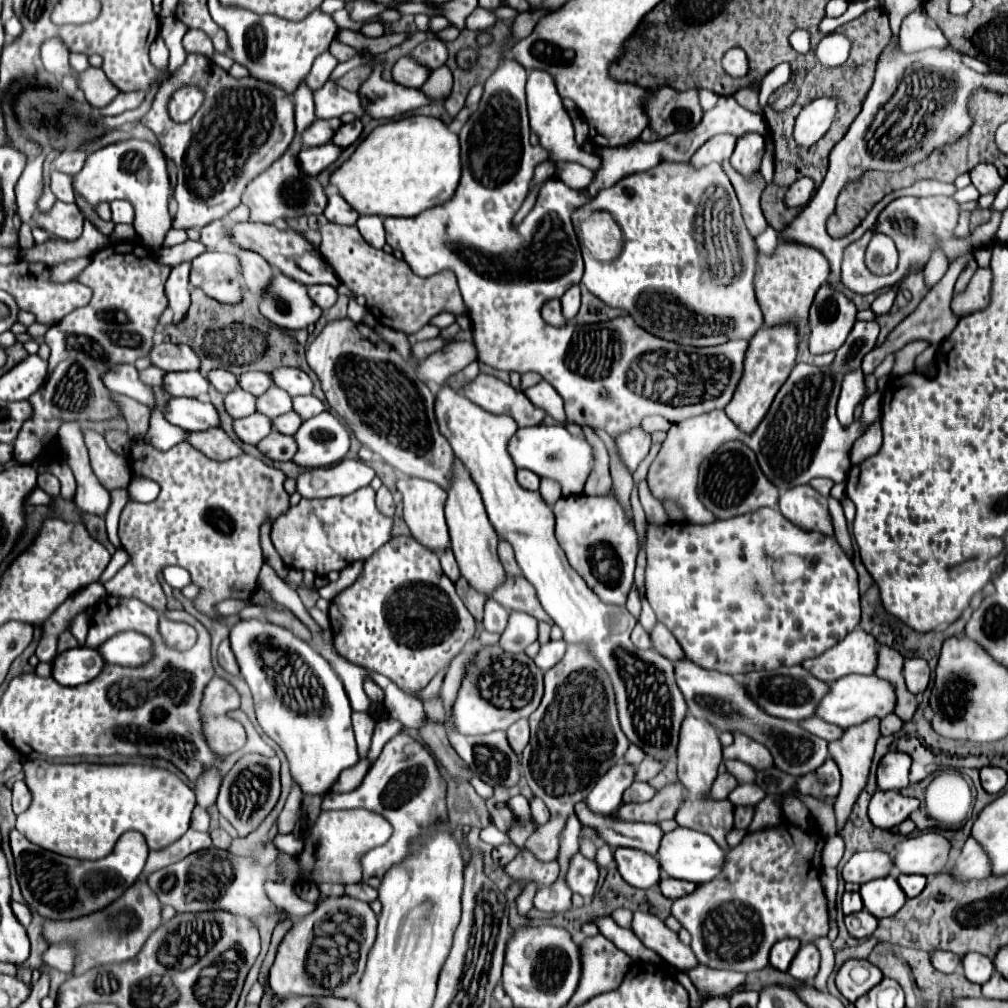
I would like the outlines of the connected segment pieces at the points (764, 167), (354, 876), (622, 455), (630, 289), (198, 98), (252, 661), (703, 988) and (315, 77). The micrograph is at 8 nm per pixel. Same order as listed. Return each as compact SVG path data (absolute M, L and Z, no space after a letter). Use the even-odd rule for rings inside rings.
M765 148L760 172L765 179L766 184L770 184L773 180L773 162L769 151L767 151L767 148Z
M365 809L357 811L321 811L315 825L309 827L304 837L304 849L296 857L301 871L301 881L309 883L337 883L337 885L353 885L361 881L361 865L357 861L359 853L369 851L391 837L391 825L377 817L377 813L369 813Z
M633 427L615 437L615 447L617 447L617 457L621 459L621 463L633 473L637 469L637 465L649 453L651 435L645 433L641 427Z
M661 163L651 171L637 173L633 177L625 177L621 183L601 189L601 193L585 207L577 209L573 213L573 225L579 229L581 221L589 217L589 213L595 211L607 211L615 223L623 231L623 251L617 259L601 263L591 257L591 253L583 253L585 261L585 273L583 273L583 285L605 305L623 309L627 315L635 319L635 323L645 329L647 333L661 337L665 341L673 341L679 345L691 345L691 347L707 347L707 345L721 345L731 339L751 339L753 333L757 333L763 327L763 315L755 297L753 289L753 277L755 277L755 265L757 265L757 247L755 239L747 231L741 215L741 205L733 193L733 187L723 183L723 187L731 189L731 223L733 223L733 235L739 249L739 263L741 263L741 275L739 277L711 277L709 261L703 261L701 247L695 239L695 215L701 197L705 195L705 171L711 169L693 169L689 163L673 165L673 163Z
M185 85L181 89L177 89L173 93L173 97L169 99L169 117L175 123L187 123L197 109L201 107L201 103L205 101L205 93L201 87L197 85Z
M241 619L231 627L229 639L241 669L241 677L251 687L257 721L261 729L285 751L293 779L301 785L305 795L329 791L339 773L347 767L353 767L359 759L351 727L351 705L341 679L307 641L295 637L281 625L273 625L263 619ZM259 641L301 657L309 669L309 673L305 673L305 681L295 681L291 677L287 679L277 675L277 671L267 669L265 659L261 657Z
M697 965L687 971L689 979L693 985L703 993L703 995L719 995L719 993L731 993L737 985L745 983L747 973L741 971L731 971L731 969L709 969L705 965Z
M329 51L321 53L321 55L313 61L313 67L311 67L309 75L305 77L305 85L307 85L311 91L321 89L321 87L325 85L325 81L329 79L331 71L337 67L337 63L339 63L339 61L337 61Z

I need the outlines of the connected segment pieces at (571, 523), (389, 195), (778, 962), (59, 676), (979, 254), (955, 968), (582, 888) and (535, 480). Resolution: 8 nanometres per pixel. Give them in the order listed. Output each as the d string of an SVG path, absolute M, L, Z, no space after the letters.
M611 489L607 495L569 495L561 497L553 505L555 535L571 567L585 579L585 583L611 605L625 605L635 571L635 559L639 551L639 539L633 519L627 517L625 509Z
M411 115L375 127L351 159L331 175L331 183L359 215L383 217L415 217L425 209L443 205L455 195L459 181L459 135L451 133L441 119L425 115Z
M783 939L783 941L775 943L773 949L771 949L769 963L779 971L787 971L789 963L795 957L795 953L799 951L799 947L801 947L799 939Z
M77 647L55 657L53 679L65 687L77 687L93 681L103 667L105 659L97 649Z
M984 246L973 250L975 260L979 267L987 268L990 265L992 246Z
M935 951L931 963L941 973L959 973L961 971L961 957L951 951Z
M580 852L573 856L567 872L567 885L573 893L583 895L587 903L593 897L597 877L599 877L599 869L594 861L587 859Z
M519 469L517 471L517 481L521 487L529 489L529 491L539 491L539 483L541 479L533 473L533 471L527 471L527 469Z

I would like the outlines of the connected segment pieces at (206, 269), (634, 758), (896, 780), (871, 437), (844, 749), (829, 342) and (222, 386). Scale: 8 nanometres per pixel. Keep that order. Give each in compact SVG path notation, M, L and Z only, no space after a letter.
M211 253L193 259L191 285L221 303L241 301L241 285L237 281L237 257L229 253Z
M629 745L627 753L623 755L625 763L629 763L629 765L633 765L633 767L637 767L637 765L643 761L643 757L645 757L645 753L643 753L637 745Z
M893 751L887 753L881 759L881 765L877 769L877 785L881 791L891 791L891 789L905 789L909 787L909 767L911 759L905 753Z
M875 421L875 423L867 425L865 431L861 433L861 437L853 443L851 461L861 463L865 457L873 455L875 449L879 449L879 447L881 447L881 423Z
M871 717L859 725L847 727L841 735L841 739L831 741L829 743L829 755L831 759L837 763L839 771L841 771L841 791L837 795L835 801L835 817L837 817L837 827L841 827L845 823L845 817L849 817L849 809L853 807L853 801L857 799L857 793L861 793L861 789L865 787L867 775L869 775L869 767L871 767L871 759L873 759L873 751L875 751L875 741L879 739L879 719Z
M829 283L821 285L809 315L811 355L837 351L853 329L855 315L855 305L839 289L829 289Z
M215 369L215 371L207 373L207 377L209 377L209 383L223 395L227 395L239 387L239 379L231 371L225 371L225 369Z

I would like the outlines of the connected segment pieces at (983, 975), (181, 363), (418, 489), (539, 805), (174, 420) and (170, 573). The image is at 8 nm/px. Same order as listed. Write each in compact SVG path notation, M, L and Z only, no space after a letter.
M967 953L963 957L963 969L965 969L965 977L971 981L971 983L977 983L977 985L983 985L989 981L989 977L993 975L995 971L995 965L989 957L981 955L981 953Z
M159 343L151 351L151 361L159 369L167 371L197 371L201 361L189 345L173 345L173 343Z
M399 477L397 491L403 495L403 515L405 523L411 529L411 535L429 549L445 549L449 547L449 533L443 517L445 489L435 485L433 481L417 479L417 477Z
M533 799L531 801L531 815L537 823L547 823L549 821L549 809L545 807L545 803L541 799Z
M173 397L167 403L169 411L165 413L165 419L171 425L177 425L189 433L209 431L213 427L221 427L219 413L211 403L203 403L199 399L185 399L185 397Z
M169 567L163 571L165 581L173 587L173 589L183 589L187 585L191 585L191 575L189 571L183 571L181 567Z

